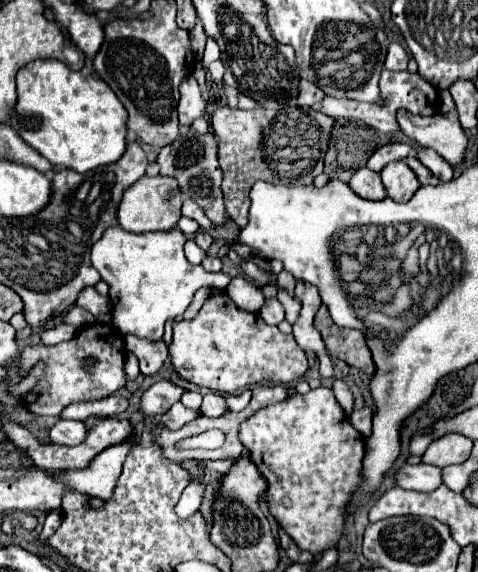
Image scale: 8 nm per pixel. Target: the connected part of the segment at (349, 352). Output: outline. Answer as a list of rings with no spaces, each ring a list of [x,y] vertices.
[[[327,305],[319,307],[315,315],[315,327],[319,329],[331,357],[337,357],[347,365],[361,369],[369,377],[375,373],[375,365],[371,359],[371,351],[365,343],[365,335],[355,329],[337,327],[327,311]]]

